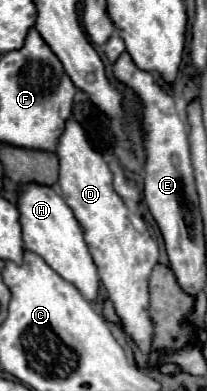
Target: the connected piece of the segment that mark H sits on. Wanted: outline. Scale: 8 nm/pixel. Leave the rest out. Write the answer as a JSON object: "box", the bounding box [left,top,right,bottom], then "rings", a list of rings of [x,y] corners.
{"box":[17,182,99,300],"rings":[[[37,182],[23,184],[17,196],[17,208],[19,208],[19,224],[21,224],[25,248],[39,254],[57,274],[73,282],[87,300],[95,300],[99,292],[97,266],[89,254],[79,222],[75,220],[65,200],[55,192],[55,188]]]}

